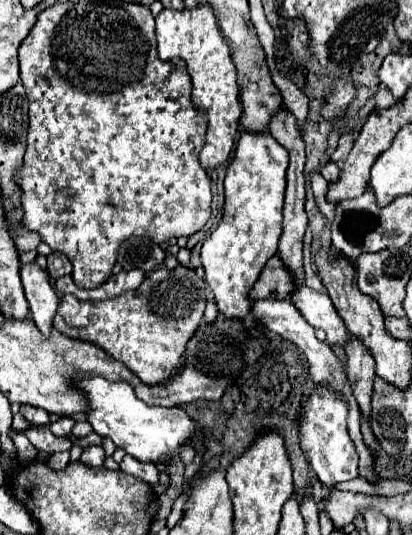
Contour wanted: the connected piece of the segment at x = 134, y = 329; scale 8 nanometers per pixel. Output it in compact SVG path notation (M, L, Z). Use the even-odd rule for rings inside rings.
M178 264L170 270L160 266L146 274L136 290L112 300L92 302L64 294L54 318L54 328L68 338L98 344L112 358L124 362L144 384L160 384L180 368L186 344L198 330L204 308L206 286L194 268Z

